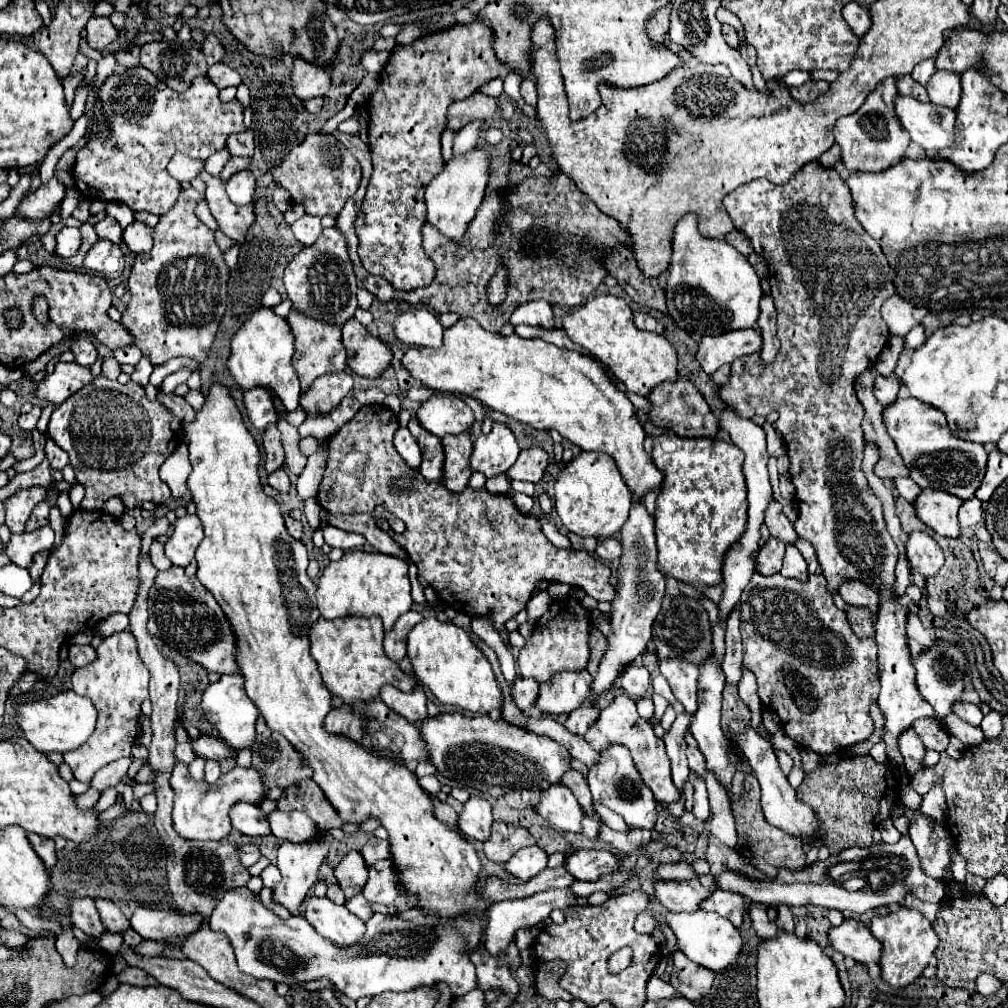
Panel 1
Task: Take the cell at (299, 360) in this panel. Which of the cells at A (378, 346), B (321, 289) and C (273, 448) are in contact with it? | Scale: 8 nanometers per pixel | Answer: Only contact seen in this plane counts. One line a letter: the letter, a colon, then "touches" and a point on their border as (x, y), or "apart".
A: touches (344, 346)
B: touches (315, 317)
C: apart

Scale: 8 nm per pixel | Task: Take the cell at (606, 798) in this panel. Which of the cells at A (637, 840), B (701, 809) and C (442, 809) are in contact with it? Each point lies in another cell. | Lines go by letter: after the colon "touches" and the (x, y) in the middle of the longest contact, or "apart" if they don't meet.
A: touches (640, 828)
B: apart
C: apart

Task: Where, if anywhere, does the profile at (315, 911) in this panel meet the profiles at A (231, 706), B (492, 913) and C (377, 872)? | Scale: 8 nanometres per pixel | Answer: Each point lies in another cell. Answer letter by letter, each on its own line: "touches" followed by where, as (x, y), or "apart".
A: apart
B: touches (329, 939)
C: apart

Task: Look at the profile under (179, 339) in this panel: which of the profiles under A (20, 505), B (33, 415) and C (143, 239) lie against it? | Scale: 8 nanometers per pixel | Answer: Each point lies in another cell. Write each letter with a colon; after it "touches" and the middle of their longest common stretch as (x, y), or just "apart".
A: apart
B: apart
C: touches (152, 244)

